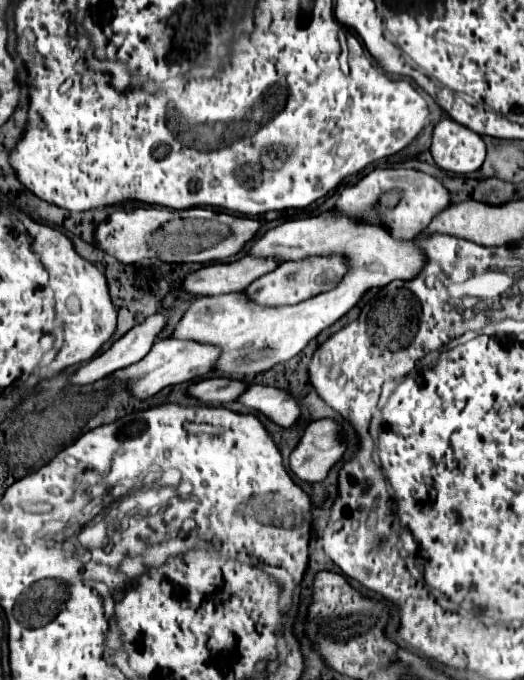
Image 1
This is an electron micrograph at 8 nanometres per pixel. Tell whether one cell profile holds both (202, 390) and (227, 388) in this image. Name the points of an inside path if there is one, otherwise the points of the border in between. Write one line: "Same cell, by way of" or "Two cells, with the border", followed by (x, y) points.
Same cell, by way of (225, 393)

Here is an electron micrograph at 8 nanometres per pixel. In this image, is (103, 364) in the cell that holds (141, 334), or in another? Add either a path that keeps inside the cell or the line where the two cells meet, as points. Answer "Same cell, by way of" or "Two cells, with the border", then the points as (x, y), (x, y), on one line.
Same cell, by way of (131, 354), (113, 364)

